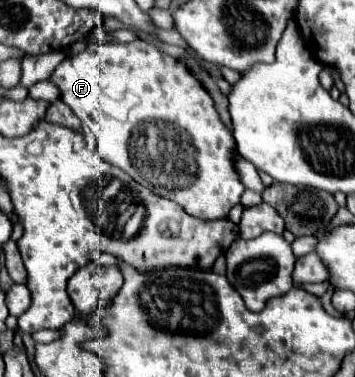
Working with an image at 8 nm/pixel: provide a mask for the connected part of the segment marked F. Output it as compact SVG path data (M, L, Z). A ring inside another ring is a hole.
M140 39L126 45L88 45L82 53L66 57L50 79L58 85L60 99L74 111L82 125L94 133L98 153L140 185L182 205L186 213L202 221L226 219L230 209L240 203L246 187L236 169L240 153L236 151L234 137L220 121L208 91L192 77L180 59L160 53L154 45Z

